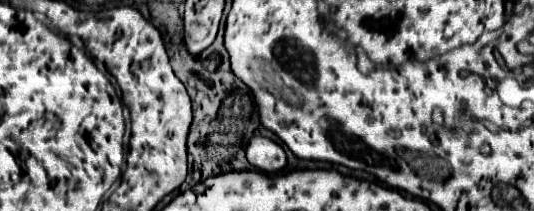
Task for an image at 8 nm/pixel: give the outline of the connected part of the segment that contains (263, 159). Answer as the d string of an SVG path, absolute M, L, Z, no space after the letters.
M253 137L247 145L247 159L253 167L273 173L287 165L285 149L269 137Z

